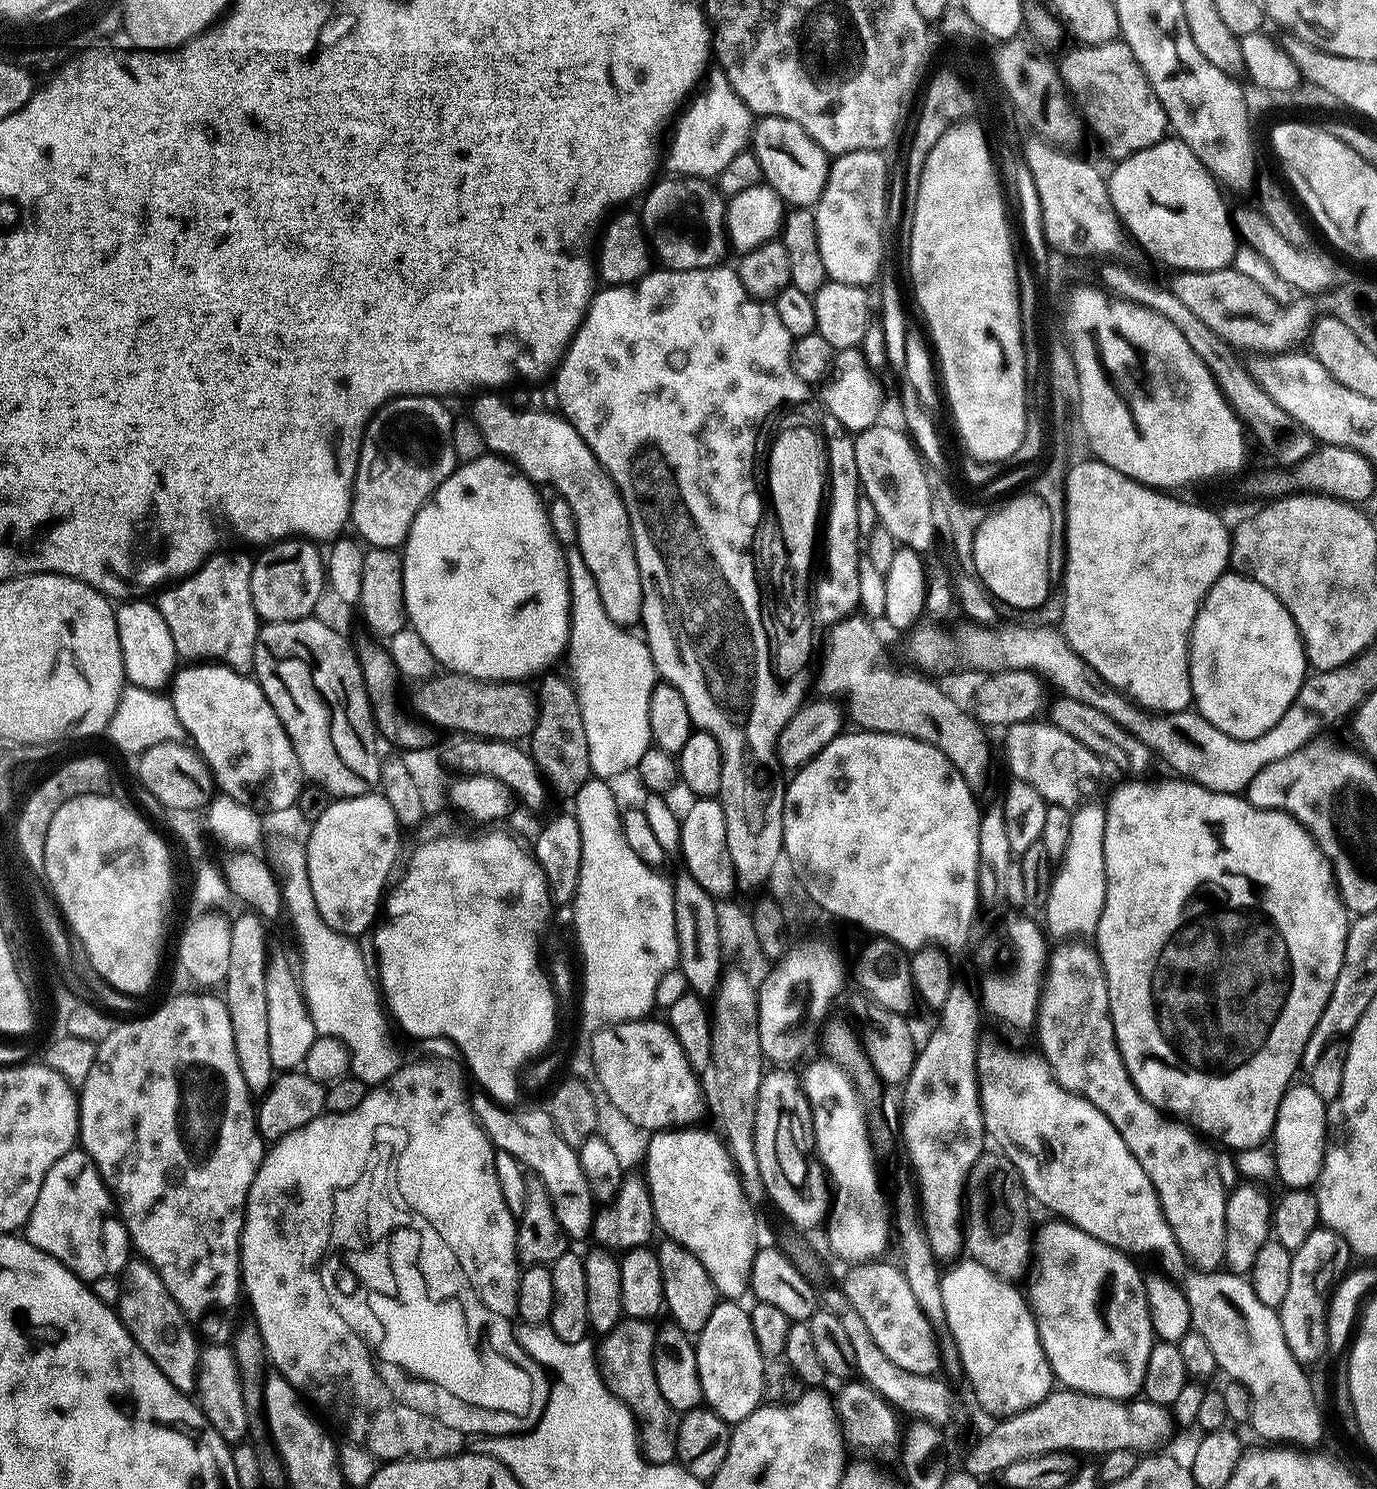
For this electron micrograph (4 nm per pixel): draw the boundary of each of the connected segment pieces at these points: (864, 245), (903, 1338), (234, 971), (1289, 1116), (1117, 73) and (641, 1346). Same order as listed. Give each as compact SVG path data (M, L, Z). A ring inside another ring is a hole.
M847 152L835 157L828 169L828 181L814 206L818 226L818 250L829 280L868 286L879 277L884 260L884 211L888 208L888 164L880 152Z
M884 1262L851 1265L844 1276L842 1295L849 1308L856 1310L866 1322L871 1337L891 1362L913 1374L931 1376L935 1368L941 1367L937 1335L922 1314L918 1298L910 1291L910 1282L906 1282L903 1271L895 1263L880 1263Z
M254 912L240 915L231 923L230 958L224 964L226 984L222 998L230 1014L234 1031L235 1053L238 1056L242 1074L253 1095L267 1092L274 1079L274 1069L270 1059L268 1044L268 1002L266 1000L266 962L268 945L262 926L263 919Z
M1306 1082L1293 1083L1282 1098L1282 1102L1278 1106L1278 1114L1276 1115L1276 1125L1272 1127L1270 1137L1271 1143L1276 1143L1274 1147L1274 1155L1276 1159L1276 1176L1278 1180L1284 1183L1285 1189L1290 1188L1307 1188L1311 1189L1316 1181L1320 1178L1320 1171L1324 1165L1324 1146L1328 1134L1328 1110L1326 1101L1318 1098L1318 1094L1314 1094L1314 1090Z
M1123 39L1077 49L1064 61L1059 61L1060 79L1079 115L1086 118L1087 127L1089 124L1100 135L1109 154L1121 161L1165 139L1170 128L1168 114L1162 108L1162 102L1158 102L1142 66L1134 58L1134 50L1130 50Z
M625 1318L614 1326L598 1344L600 1377L611 1392L632 1412L640 1450L649 1464L671 1464L676 1460L677 1413L662 1398L658 1378L654 1378L654 1338L656 1328L649 1321Z

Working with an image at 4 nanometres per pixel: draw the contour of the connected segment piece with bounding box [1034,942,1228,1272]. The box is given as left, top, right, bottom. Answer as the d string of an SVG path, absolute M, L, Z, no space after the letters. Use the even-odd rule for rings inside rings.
M1060 942L1047 953L1047 969L1043 975L1040 990L1039 1008L1034 1023L1035 1030L1040 1031L1040 1047L1044 1059L1047 1060L1052 1075L1067 1092L1086 1098L1122 1134L1122 1142L1126 1142L1126 1150L1138 1158L1138 1166L1146 1170L1146 1178L1154 1186L1158 1194L1160 1208L1174 1238L1182 1250L1185 1261L1195 1271L1214 1272L1224 1263L1224 1239L1226 1238L1226 1202L1228 1192L1226 1182L1218 1170L1217 1153L1211 1152L1205 1141L1187 1123L1165 1114L1159 1108L1142 1098L1140 1091L1134 1086L1130 1074L1124 1065L1120 1047L1114 1034L1114 1022L1110 1014L1110 998L1108 983L1104 977L1104 967L1100 961L1100 953L1088 942Z

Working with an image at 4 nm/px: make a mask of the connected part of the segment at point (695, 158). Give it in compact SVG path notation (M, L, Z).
M716 66L707 73L708 85L691 101L692 106L683 113L684 118L676 128L676 138L672 142L672 150L666 154L666 168L676 176L699 176L716 178L734 158L734 154L745 151L749 147L754 127L754 113L738 98L738 94L730 86L723 68Z

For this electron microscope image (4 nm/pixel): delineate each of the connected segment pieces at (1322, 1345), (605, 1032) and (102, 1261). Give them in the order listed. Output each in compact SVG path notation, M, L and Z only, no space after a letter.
M1323 1226L1316 1228L1314 1234L1310 1234L1310 1238L1306 1238L1306 1242L1292 1253L1290 1287L1278 1311L1282 1334L1286 1334L1286 1346L1290 1346L1290 1354L1294 1354L1299 1364L1311 1366L1320 1355L1329 1351L1327 1316L1330 1293L1349 1271L1348 1259L1353 1259L1353 1256L1348 1243Z
M653 1018L630 1020L626 1023L608 1025L593 1033L590 1038L595 1077L607 1098L632 1124L649 1132L667 1131L697 1125L698 1120L707 1113L708 1105L705 1089L697 1078L682 1050L681 1043L665 1021L656 1022Z
M83 1150L62 1154L62 1158L50 1166L50 1174L46 1174L42 1190L38 1190L38 1202L34 1202L34 1210L30 1210L30 1218L22 1229L22 1235L34 1246L38 1246L38 1250L58 1258L62 1266L66 1266L85 1282L103 1276L120 1276L130 1259L128 1231L119 1215L114 1214L114 1197L100 1177L96 1163Z

